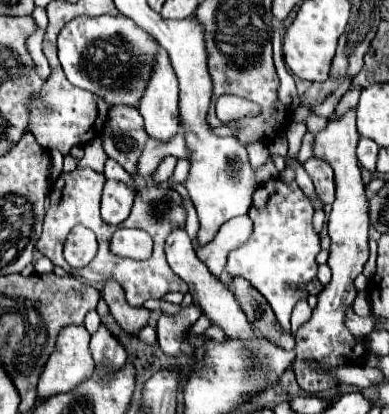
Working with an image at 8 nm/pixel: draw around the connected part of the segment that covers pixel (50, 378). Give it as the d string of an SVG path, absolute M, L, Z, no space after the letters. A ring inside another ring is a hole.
M65 326L57 336L57 346L39 378L39 398L67 392L83 378L93 374L95 362L89 350L89 332L85 326Z

